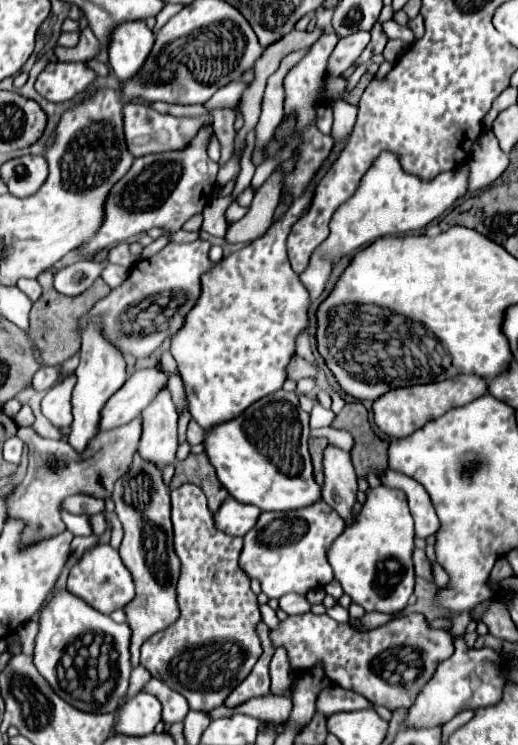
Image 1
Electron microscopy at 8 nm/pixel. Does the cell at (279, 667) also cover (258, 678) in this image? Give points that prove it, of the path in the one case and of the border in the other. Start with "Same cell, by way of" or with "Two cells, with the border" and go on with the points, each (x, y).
Two cells, with the border (271, 693), (271, 676), (269, 673), (269, 665), (272, 661), (272, 656), (275, 652), (275, 647)

